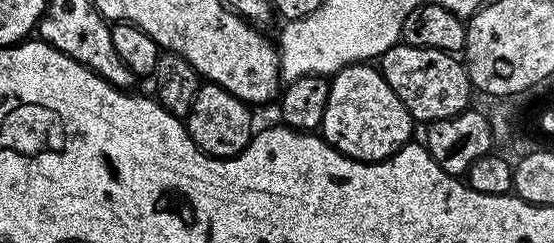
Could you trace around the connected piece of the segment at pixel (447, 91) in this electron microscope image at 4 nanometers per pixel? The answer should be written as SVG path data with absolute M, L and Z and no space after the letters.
M399 44L388 48L380 59L380 69L388 88L400 96L400 104L408 108L415 123L425 124L456 116L471 105L472 87L465 65L455 55L436 48L412 48Z

